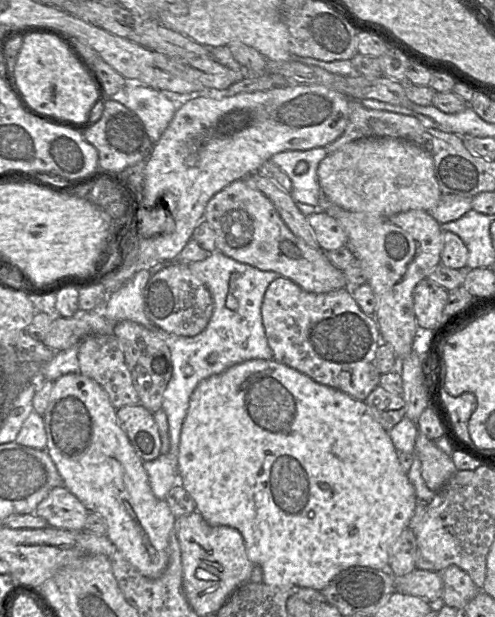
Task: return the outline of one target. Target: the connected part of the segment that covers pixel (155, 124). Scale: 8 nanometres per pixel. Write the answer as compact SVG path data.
M127 82L123 89L126 107L139 116L155 145L172 121L178 105L163 91L143 84Z

